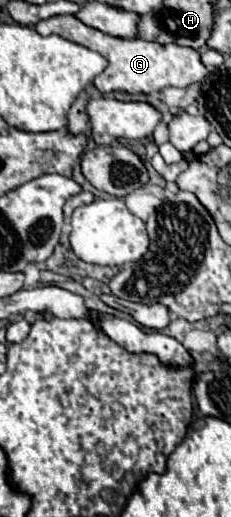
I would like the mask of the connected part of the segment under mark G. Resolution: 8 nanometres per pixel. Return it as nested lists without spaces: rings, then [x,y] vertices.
[[[53,16],[47,20],[41,20],[35,30],[41,36],[49,36],[49,34],[57,34],[65,40],[77,42],[89,50],[99,52],[109,66],[105,68],[105,72],[101,72],[99,76],[95,76],[93,84],[101,94],[109,94],[109,92],[127,92],[127,94],[151,94],[151,92],[159,92],[167,86],[175,86],[175,88],[187,88],[191,84],[199,84],[205,80],[205,76],[209,74],[205,64],[201,62],[201,54],[193,48],[183,48],[177,44],[157,44],[157,42],[145,42],[141,38],[117,38],[117,36],[109,36],[103,34],[91,26],[85,26],[81,20],[77,20],[75,16]]]

